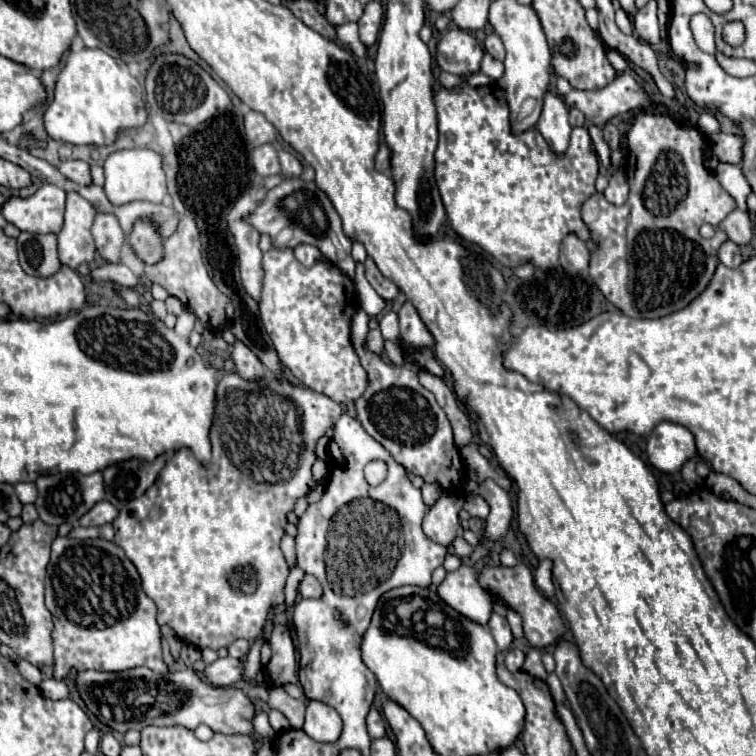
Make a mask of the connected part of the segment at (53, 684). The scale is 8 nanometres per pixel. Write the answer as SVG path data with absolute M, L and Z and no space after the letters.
M44 678L40 682L40 692L50 698L50 700L60 700L60 698L68 698L68 686L62 680L56 678Z

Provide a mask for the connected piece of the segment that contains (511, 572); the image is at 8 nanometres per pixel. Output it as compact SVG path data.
M516 564L514 568L504 568L504 566L486 566L480 574L480 584L488 588L492 594L500 596L512 610L516 610L524 618L524 636L528 642L536 648L544 648L558 638L564 636L564 618L558 614L556 606L542 594L532 582L532 572L524 564Z

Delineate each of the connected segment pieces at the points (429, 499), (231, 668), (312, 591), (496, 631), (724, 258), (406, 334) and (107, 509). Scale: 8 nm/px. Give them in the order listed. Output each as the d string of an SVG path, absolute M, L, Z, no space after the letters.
M424 484L424 486L422 486L422 496L424 496L426 506L434 504L434 500L438 500L440 494L442 494L442 488L440 488L438 484Z
M226 656L226 658L218 658L216 662L208 664L204 674L208 682L214 686L232 686L242 680L242 670L244 666L240 660Z
M306 574L306 576L302 578L298 590L300 590L302 598L318 598L318 596L322 596L322 586L320 586L320 582L318 582L314 576L310 576L310 574Z
M492 614L488 626L490 626L490 632L492 632L498 648L500 648L500 650L506 650L506 648L510 646L510 642L514 640L512 630L510 630L506 618L504 618L504 616L498 616L498 614Z
M726 240L720 250L718 250L718 258L724 266L728 268L738 268L742 264L742 254L740 254L740 248L732 242L732 240Z
M406 302L400 312L400 344L412 346L412 348L432 348L434 346L434 338L428 332L428 328L422 324L418 312L414 310L414 306L410 302Z
M102 500L90 512L86 512L86 516L80 518L80 526L102 526L112 522L116 516L118 516L118 510L108 500Z

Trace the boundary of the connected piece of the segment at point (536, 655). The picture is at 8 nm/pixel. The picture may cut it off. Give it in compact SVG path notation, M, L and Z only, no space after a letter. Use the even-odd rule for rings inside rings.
M532 648L532 650L526 654L526 660L524 660L522 670L524 670L524 672L530 672L532 676L538 676L540 680L546 680L546 670L544 670L542 660L540 660L540 650Z

